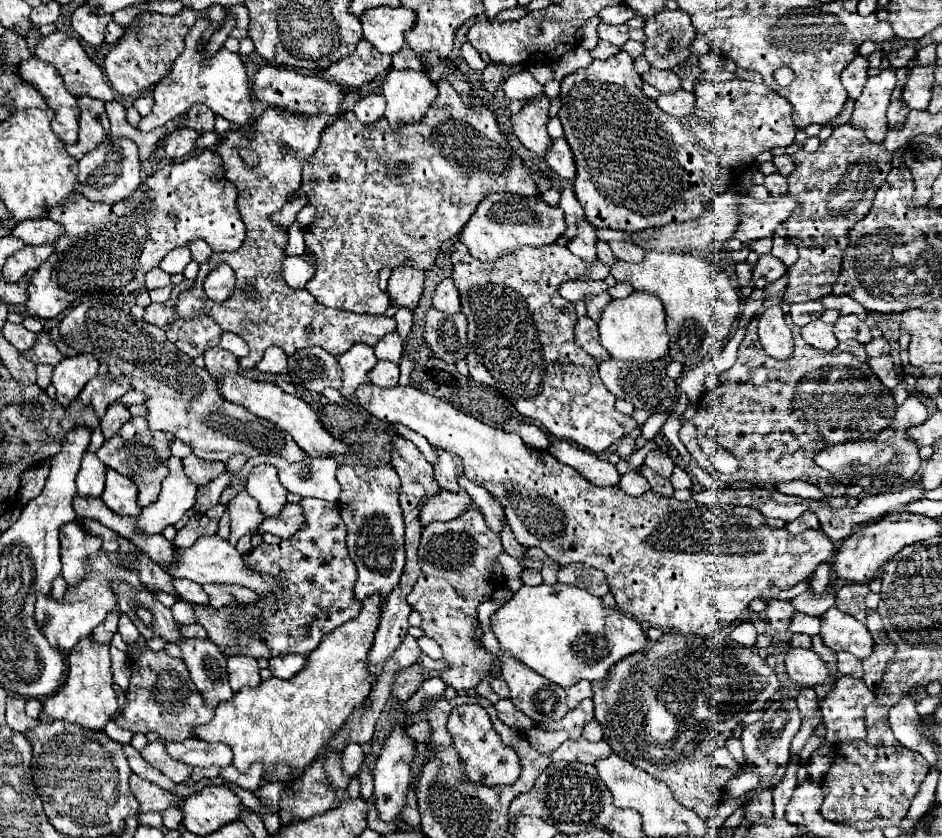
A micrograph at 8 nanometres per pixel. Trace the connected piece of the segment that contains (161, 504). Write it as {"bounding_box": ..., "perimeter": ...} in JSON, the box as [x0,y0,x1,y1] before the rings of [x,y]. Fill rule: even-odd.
{"bounding_box":[134,456,198,534],"perimeter":[[[170,456],[166,464],[168,476],[162,482],[158,499],[154,504],[142,508],[138,518],[134,518],[138,534],[160,534],[166,526],[176,524],[194,504],[198,486],[186,478],[180,458]]]}

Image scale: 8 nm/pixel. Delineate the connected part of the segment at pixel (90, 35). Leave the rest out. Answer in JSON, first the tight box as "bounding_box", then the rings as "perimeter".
{"bounding_box":[72,6,112,46],"perimeter":[[[78,6],[72,14],[72,26],[80,34],[80,38],[90,46],[102,46],[104,44],[104,30],[106,24],[112,20],[110,14],[92,16],[84,6]]]}

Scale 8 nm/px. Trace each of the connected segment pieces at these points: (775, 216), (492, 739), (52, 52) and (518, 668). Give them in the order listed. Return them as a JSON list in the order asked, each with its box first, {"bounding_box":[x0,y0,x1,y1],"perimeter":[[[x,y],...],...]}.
[{"bounding_box":[736,192,798,248],"perimeter":[[[788,192],[782,196],[768,196],[766,200],[756,198],[740,198],[742,208],[742,222],[736,230],[736,248],[748,244],[756,238],[764,238],[774,234],[778,224],[790,218],[798,202]]]},{"bounding_box":[448,704,522,786],"perimeter":[[[478,704],[456,706],[448,718],[448,732],[452,734],[452,742],[464,762],[464,772],[470,782],[484,786],[510,786],[514,780],[518,780],[522,768],[518,754],[498,740],[498,732],[494,732],[488,712]]]},{"bounding_box":[36,32,114,100],"perimeter":[[[54,32],[50,36],[44,36],[38,40],[38,46],[36,46],[36,56],[48,64],[52,64],[58,74],[62,76],[64,80],[64,86],[66,90],[72,94],[72,96],[80,96],[80,94],[88,94],[92,98],[98,98],[98,100],[114,100],[114,94],[112,94],[112,88],[106,84],[106,78],[104,78],[104,72],[100,66],[96,66],[86,50],[82,48],[82,44],[74,38],[74,36],[68,36],[64,32]]]},{"bounding_box":[498,654,568,722],"perimeter":[[[500,654],[498,658],[502,662],[500,676],[506,680],[506,684],[510,688],[510,700],[514,702],[514,706],[520,712],[524,712],[526,716],[530,716],[536,722],[556,722],[556,720],[566,716],[566,712],[568,712],[566,690],[562,686],[550,684],[550,680],[546,680],[544,676],[538,676],[538,672],[522,666],[518,660],[514,660],[514,656]]]}]

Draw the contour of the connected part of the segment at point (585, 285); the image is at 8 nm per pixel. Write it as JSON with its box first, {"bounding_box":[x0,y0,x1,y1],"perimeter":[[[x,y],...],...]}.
{"bounding_box":[560,280,608,302],"perimeter":[[[570,280],[570,282],[564,282],[560,286],[560,294],[564,296],[564,300],[568,302],[580,302],[584,300],[590,292],[592,296],[596,294],[602,294],[608,290],[608,284],[606,282],[584,282],[584,280]]]}

